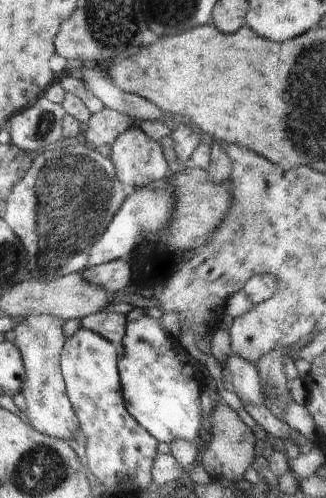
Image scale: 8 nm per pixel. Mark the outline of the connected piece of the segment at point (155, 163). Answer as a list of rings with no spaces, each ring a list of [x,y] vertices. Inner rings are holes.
[[[131,126],[117,137],[111,149],[109,158],[114,163],[119,181],[128,190],[151,186],[153,183],[167,180],[173,175],[160,143],[149,137],[141,128]]]

